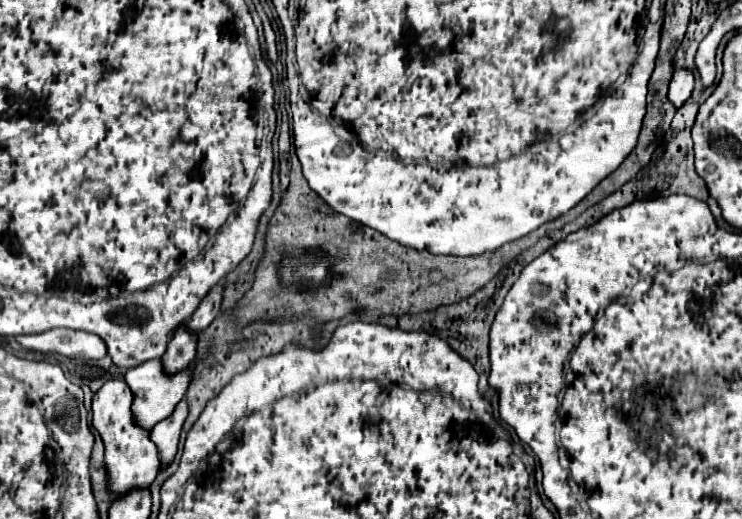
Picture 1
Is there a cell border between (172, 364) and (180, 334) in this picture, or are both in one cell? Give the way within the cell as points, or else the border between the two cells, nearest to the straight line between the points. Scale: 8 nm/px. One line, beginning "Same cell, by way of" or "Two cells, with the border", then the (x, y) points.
Same cell, by way of (170, 362)

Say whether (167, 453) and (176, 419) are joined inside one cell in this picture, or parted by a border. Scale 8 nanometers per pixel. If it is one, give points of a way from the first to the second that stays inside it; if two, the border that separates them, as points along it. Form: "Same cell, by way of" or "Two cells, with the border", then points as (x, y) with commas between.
Same cell, by way of (167, 436)

